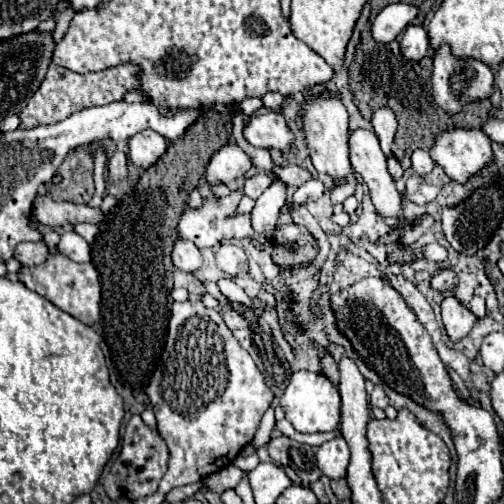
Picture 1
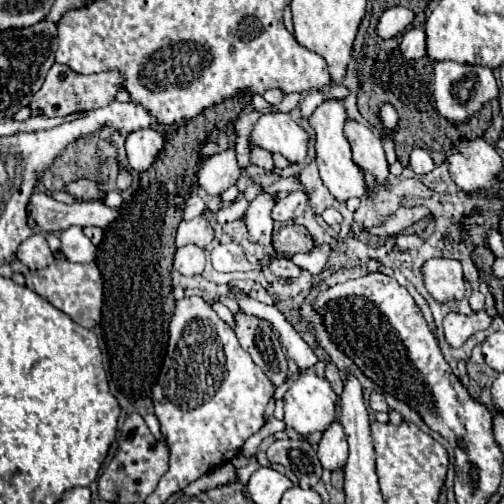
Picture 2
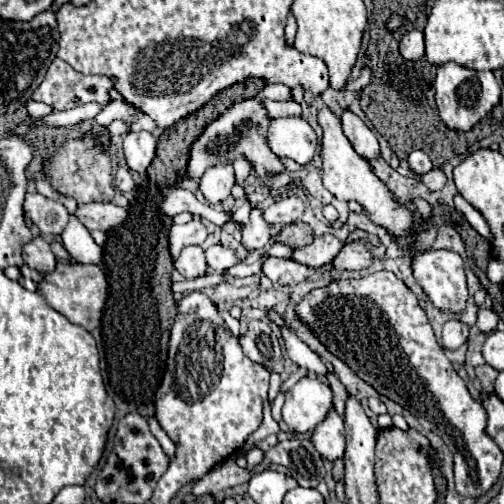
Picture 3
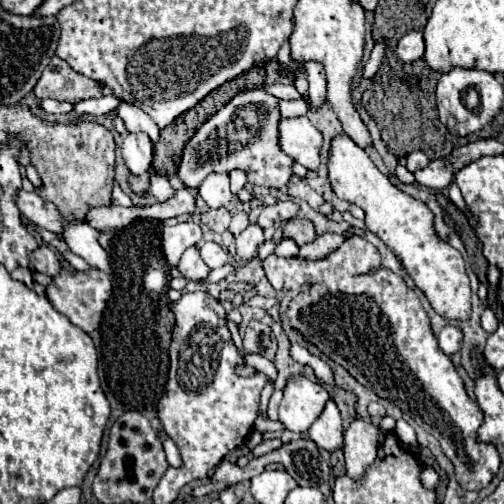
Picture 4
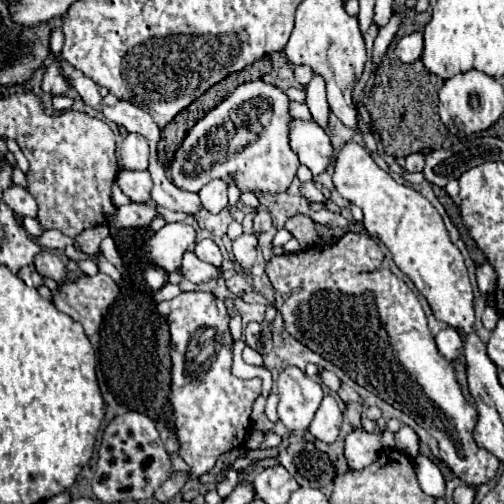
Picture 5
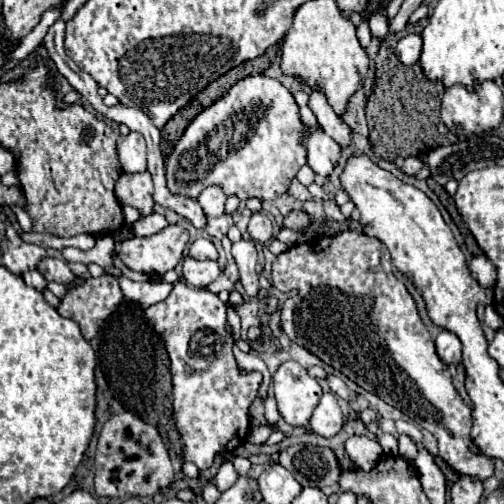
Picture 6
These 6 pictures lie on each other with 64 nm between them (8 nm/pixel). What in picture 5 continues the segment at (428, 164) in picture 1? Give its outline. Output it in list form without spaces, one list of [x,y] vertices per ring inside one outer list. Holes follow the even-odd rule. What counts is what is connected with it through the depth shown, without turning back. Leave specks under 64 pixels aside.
[[[420,152],[410,154],[410,156],[406,158],[404,168],[406,168],[408,172],[422,172],[422,168],[424,168],[424,160],[426,160],[426,156],[424,156],[424,154],[420,154]]]

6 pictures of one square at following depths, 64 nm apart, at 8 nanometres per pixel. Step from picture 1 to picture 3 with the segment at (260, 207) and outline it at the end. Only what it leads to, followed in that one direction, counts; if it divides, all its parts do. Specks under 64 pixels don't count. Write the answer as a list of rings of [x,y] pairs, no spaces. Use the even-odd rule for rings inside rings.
[[[260,206],[250,210],[250,220],[242,228],[242,242],[248,250],[262,250],[270,242],[270,224],[264,220],[264,210]]]

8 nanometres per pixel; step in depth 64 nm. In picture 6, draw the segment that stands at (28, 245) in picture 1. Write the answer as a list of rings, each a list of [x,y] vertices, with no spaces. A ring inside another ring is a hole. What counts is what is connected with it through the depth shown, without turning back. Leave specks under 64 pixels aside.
[[[46,256],[44,260],[40,260],[38,272],[46,280],[54,280],[54,282],[60,282],[60,284],[68,284],[68,282],[74,280],[74,274],[66,266],[66,262],[64,260],[58,260],[58,258],[50,258],[50,256]]]

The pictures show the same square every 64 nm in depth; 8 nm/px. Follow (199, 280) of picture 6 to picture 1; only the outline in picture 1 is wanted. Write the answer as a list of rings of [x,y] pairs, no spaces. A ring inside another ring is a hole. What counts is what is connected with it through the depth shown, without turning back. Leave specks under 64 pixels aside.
[[[176,238],[174,250],[172,250],[172,262],[178,270],[194,272],[202,266],[202,256],[200,256],[200,250],[196,248],[196,244],[192,244],[190,240]]]

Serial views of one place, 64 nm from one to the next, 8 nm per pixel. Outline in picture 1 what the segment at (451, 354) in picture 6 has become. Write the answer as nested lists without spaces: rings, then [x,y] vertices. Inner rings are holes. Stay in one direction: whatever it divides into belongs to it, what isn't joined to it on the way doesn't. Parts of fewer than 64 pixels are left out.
[[[452,292],[444,294],[440,308],[442,308],[442,322],[446,326],[450,340],[460,340],[472,330],[476,318],[466,308],[466,304],[462,300],[458,300]]]

